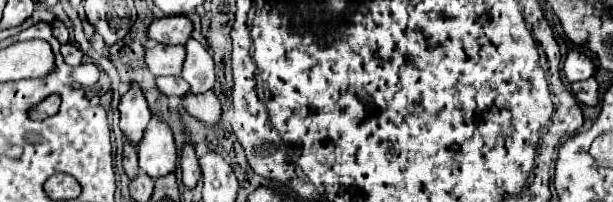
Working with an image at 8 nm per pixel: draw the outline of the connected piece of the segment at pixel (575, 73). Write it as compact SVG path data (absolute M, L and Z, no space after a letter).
M574 48L566 56L564 74L566 74L566 80L570 84L572 82L580 82L580 80L586 80L586 78L590 78L594 74L594 64L592 64L590 56L584 50Z

